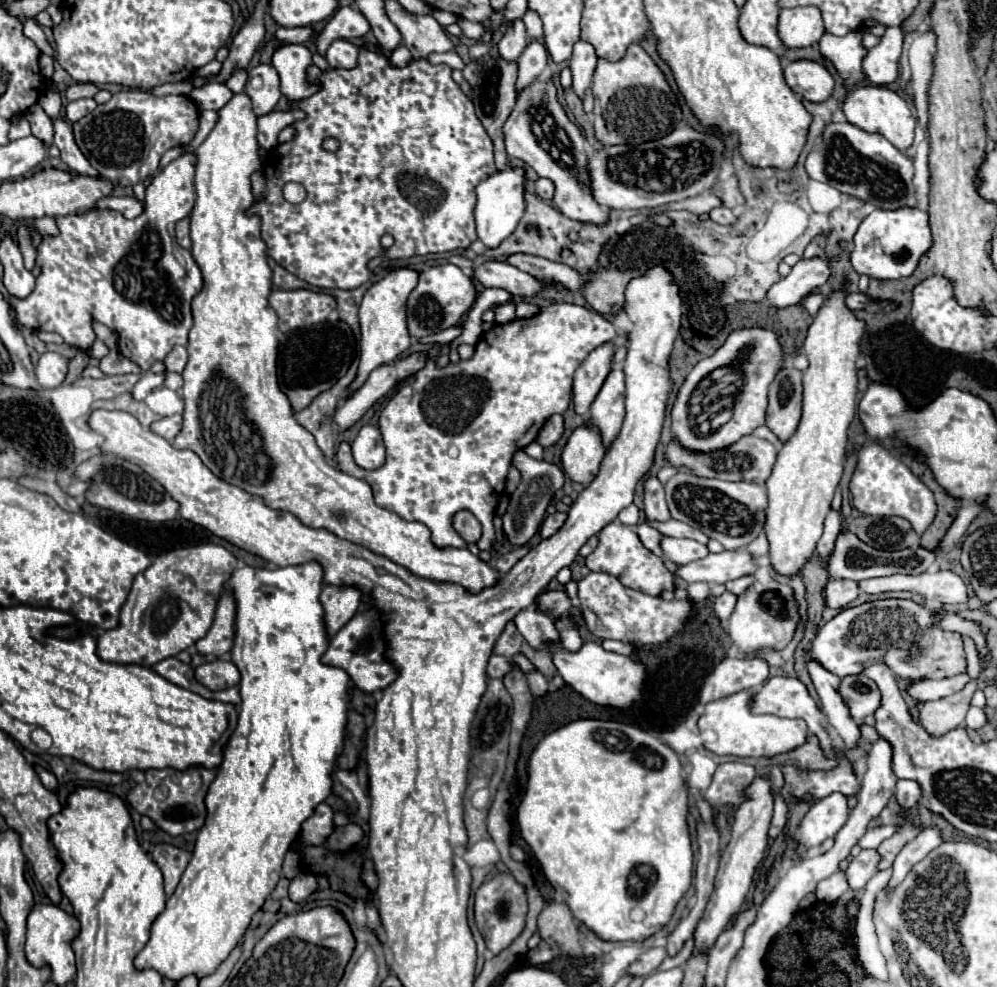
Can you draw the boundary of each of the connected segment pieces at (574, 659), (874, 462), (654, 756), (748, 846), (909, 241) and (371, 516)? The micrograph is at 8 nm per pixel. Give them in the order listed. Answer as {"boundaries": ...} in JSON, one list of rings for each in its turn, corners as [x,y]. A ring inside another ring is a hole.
{"boundaries":[[[[583,643],[581,651],[577,653],[569,653],[563,645],[557,645],[551,651],[553,651],[553,663],[559,675],[565,679],[565,683],[571,685],[577,693],[581,693],[591,703],[629,711],[629,709],[635,709],[643,699],[643,687],[649,673],[639,659],[605,651],[597,643]]],[[[867,441],[859,451],[857,469],[851,477],[849,489],[853,495],[853,505],[865,515],[905,517],[909,519],[909,523],[919,535],[923,535],[923,531],[933,523],[937,513],[937,505],[931,489],[925,487],[925,483],[921,483],[921,479],[915,477],[911,469],[899,457],[893,455],[891,449],[879,445],[877,441]]],[[[577,719],[569,725],[559,727],[553,733],[545,735],[539,741],[539,745],[535,747],[535,751],[529,759],[529,781],[527,781],[523,801],[517,809],[517,821],[519,821],[521,835],[523,835],[525,843],[531,847],[533,855],[539,859],[547,881],[557,891],[565,893],[565,903],[571,909],[571,913],[605,941],[643,941],[649,935],[661,931],[669,923],[675,905],[687,893],[687,889],[691,885],[693,851],[691,851],[691,839],[689,839],[689,829],[687,829],[685,817],[687,817],[687,785],[681,777],[681,763],[679,763],[677,753],[637,725],[619,723],[619,721],[597,721],[597,719]],[[639,869],[645,871],[641,875],[637,873],[639,881],[645,881],[645,891],[641,895],[633,895],[635,891],[631,891],[631,887],[629,887],[631,885],[629,877],[631,877],[631,871],[639,871]]],[[[755,775],[755,779],[743,789],[743,803],[735,811],[735,821],[733,821],[733,831],[731,831],[731,841],[725,847],[719,863],[719,871],[715,877],[715,887],[711,893],[711,899],[705,907],[705,913],[695,929],[695,949],[693,953],[699,953],[701,949],[711,949],[717,935],[727,929],[731,919],[739,913],[739,909],[745,905],[747,893],[751,889],[753,875],[757,867],[763,863],[767,849],[769,849],[769,823],[773,815],[773,781],[769,777]]],[[[901,207],[895,211],[875,209],[865,217],[853,237],[851,263],[861,275],[875,279],[899,279],[915,271],[919,259],[931,249],[931,245],[933,237],[927,211],[921,211],[919,207]]],[[[241,93],[219,109],[219,121],[209,137],[197,147],[197,171],[195,171],[195,207],[191,211],[191,255],[203,273],[203,289],[193,299],[193,327],[189,331],[189,361],[183,371],[183,427],[173,439],[179,449],[191,449],[199,455],[207,469],[219,479],[231,483],[251,495],[259,495],[267,507],[293,513],[307,527],[327,529],[337,537],[385,555],[387,559],[407,567],[411,573],[445,583],[457,583],[467,593],[479,593],[487,587],[495,587],[499,571],[473,555],[469,549],[437,547],[431,541],[431,531],[417,521],[405,521],[397,513],[379,507],[373,501],[371,487],[325,463],[321,449],[315,445],[315,437],[297,423],[287,395],[277,383],[277,315],[269,307],[267,297],[271,293],[271,269],[267,265],[267,247],[259,235],[261,221],[257,217],[245,217],[245,209],[253,203],[249,175],[261,167],[257,157],[259,143],[255,139],[257,125],[251,109],[251,99]]]]}

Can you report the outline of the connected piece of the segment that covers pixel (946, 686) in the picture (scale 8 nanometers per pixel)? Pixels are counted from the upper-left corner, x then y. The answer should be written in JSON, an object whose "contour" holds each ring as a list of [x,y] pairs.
{"contour":[[[961,673],[961,675],[955,675],[955,677],[947,677],[947,679],[913,681],[907,687],[907,693],[909,693],[909,697],[913,697],[917,701],[937,701],[937,699],[943,699],[943,697],[949,697],[949,695],[961,691],[967,681],[969,681],[967,673]]]}

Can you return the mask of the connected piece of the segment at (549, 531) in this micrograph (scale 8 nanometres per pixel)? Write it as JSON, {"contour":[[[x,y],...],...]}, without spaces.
{"contour":[[[553,513],[553,515],[547,515],[547,517],[545,517],[545,521],[541,523],[539,535],[541,535],[543,539],[553,537],[553,535],[563,527],[563,523],[565,523],[565,521],[567,521],[567,513]]]}

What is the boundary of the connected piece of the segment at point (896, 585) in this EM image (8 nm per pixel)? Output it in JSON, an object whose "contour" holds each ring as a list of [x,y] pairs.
{"contour":[[[931,571],[921,575],[891,575],[865,579],[859,583],[865,593],[887,593],[887,591],[913,591],[925,599],[937,599],[941,603],[965,603],[967,587],[963,579],[953,571]]]}

